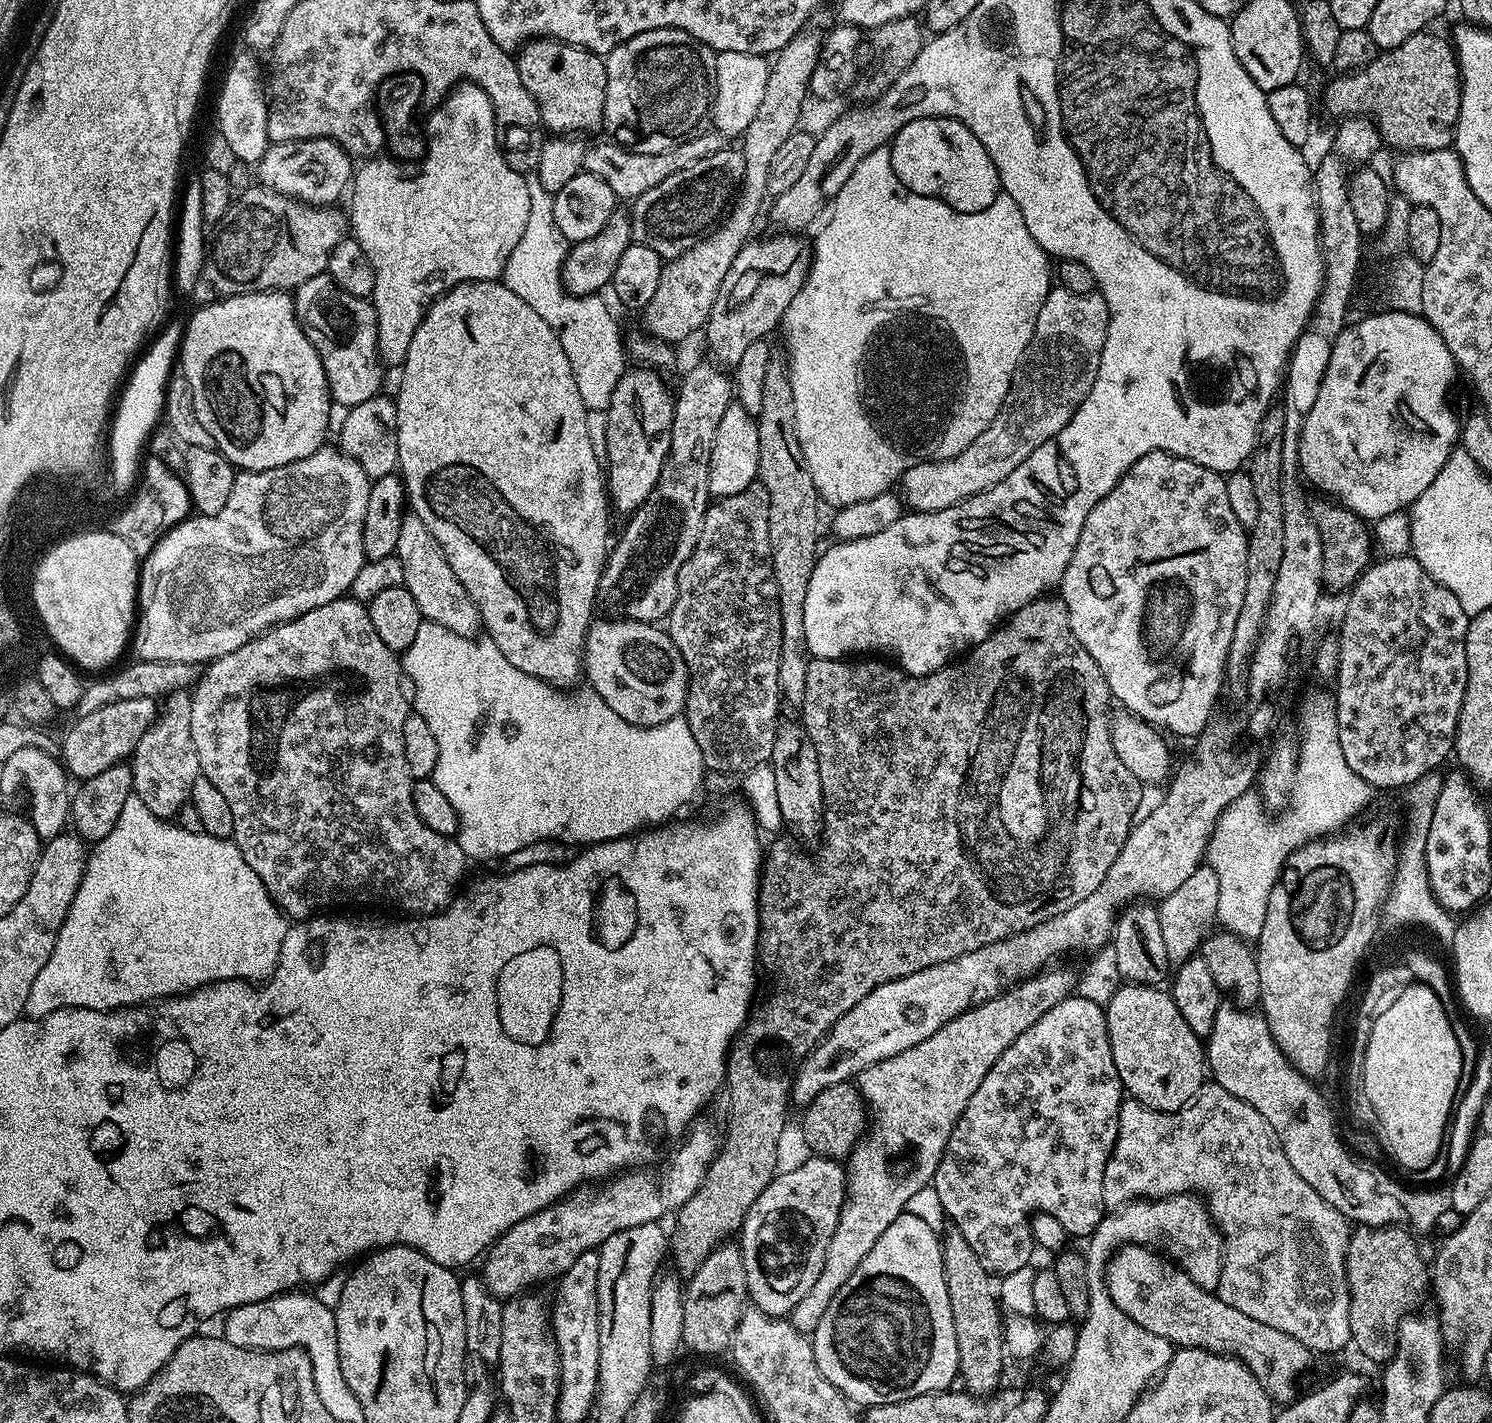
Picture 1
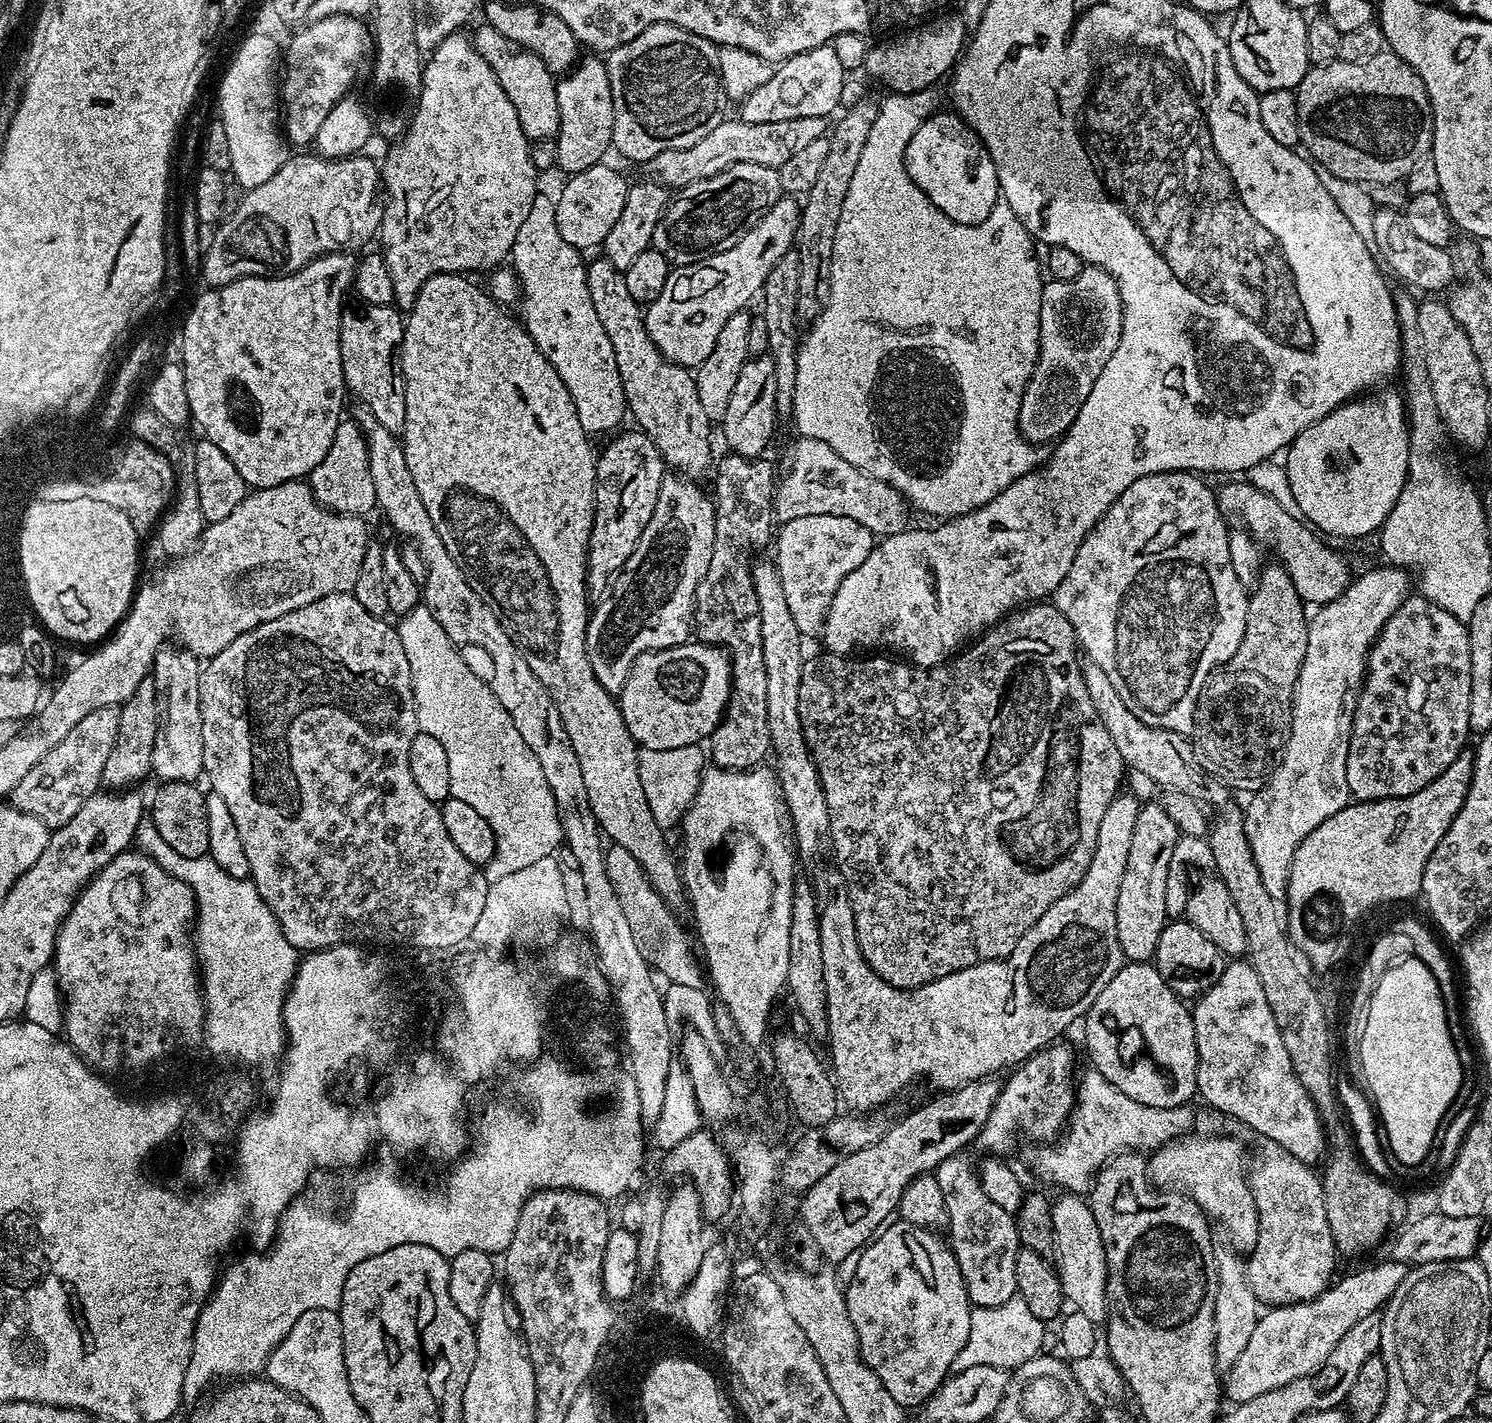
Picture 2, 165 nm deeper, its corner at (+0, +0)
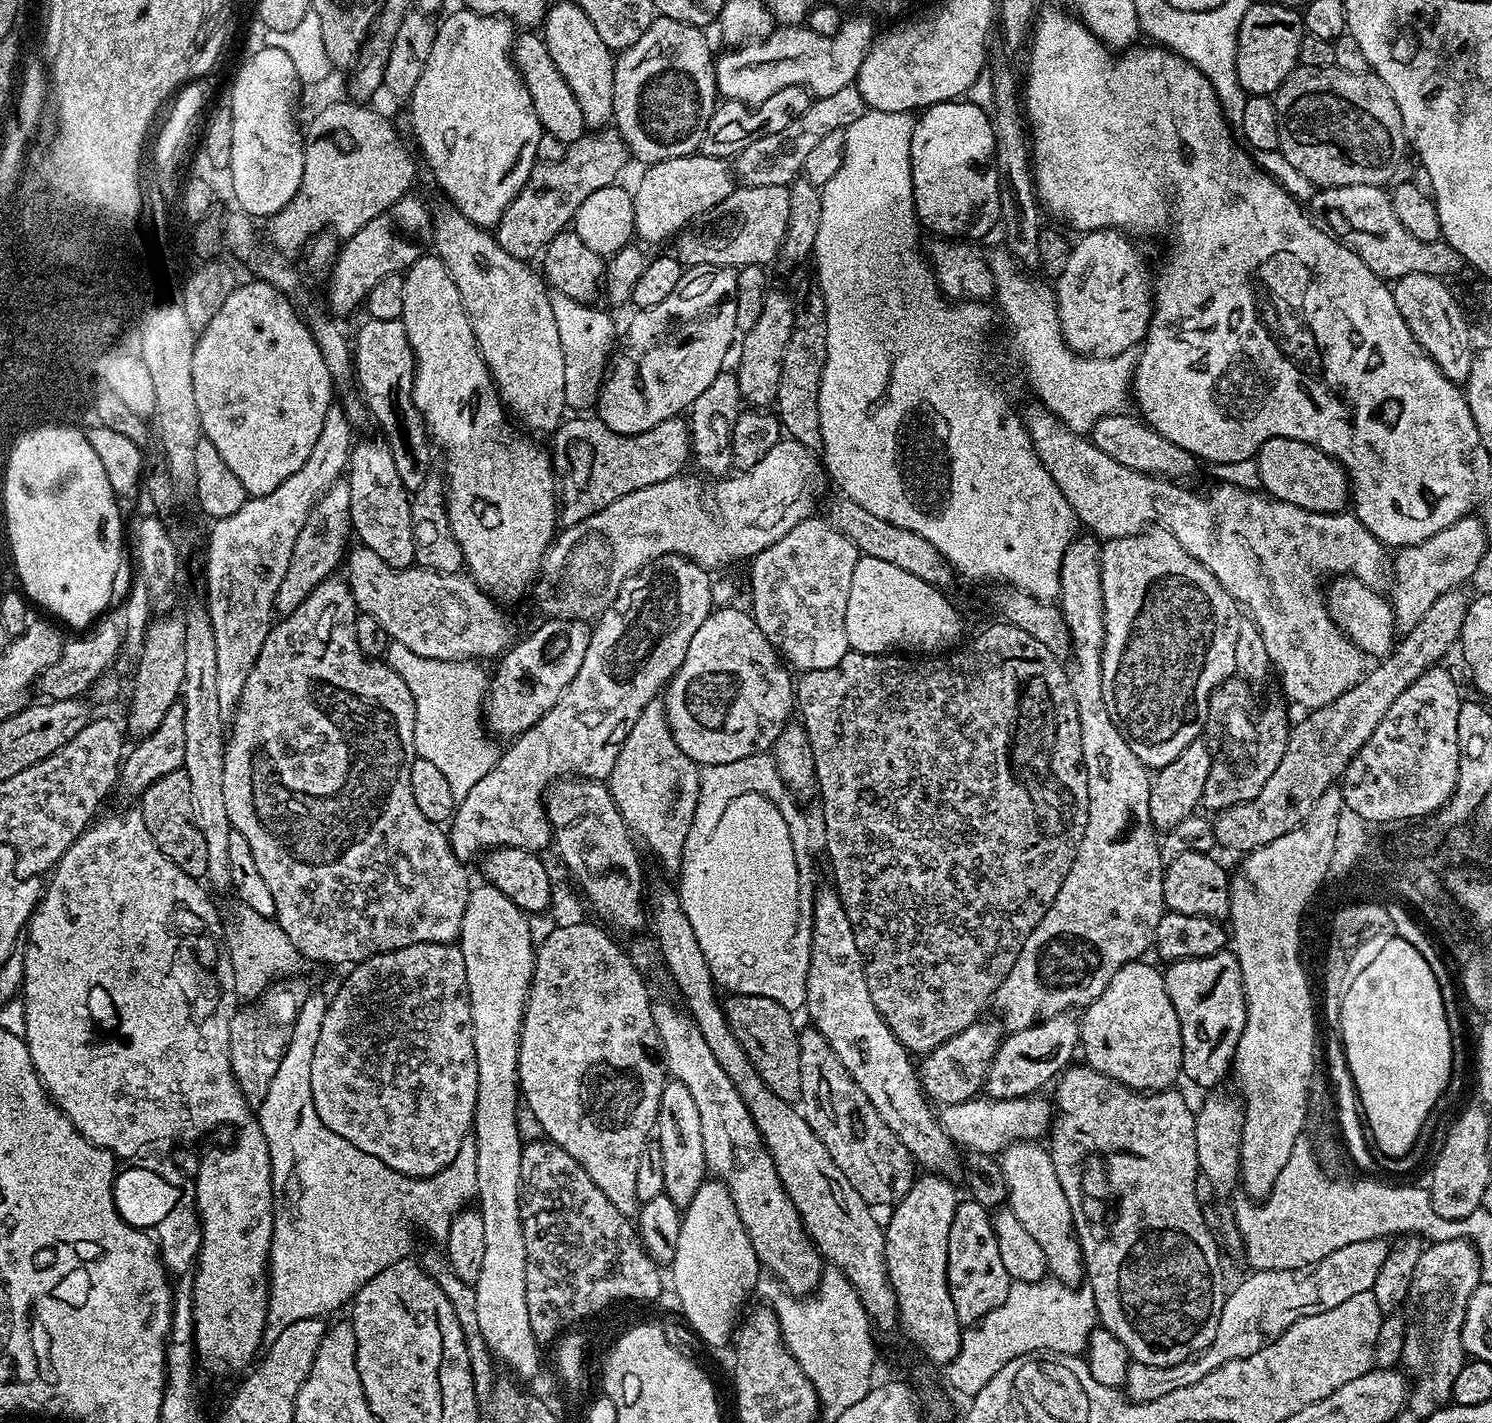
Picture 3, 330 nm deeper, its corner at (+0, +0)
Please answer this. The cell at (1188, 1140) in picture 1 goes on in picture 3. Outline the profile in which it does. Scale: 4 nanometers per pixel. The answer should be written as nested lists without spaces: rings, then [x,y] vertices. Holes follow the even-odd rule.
[[[1033,1094],[1014,1098],[1013,1100],[993,1100],[991,1098],[973,1098],[961,1104],[946,1104],[939,1109],[938,1119],[944,1132],[957,1146],[963,1145],[965,1149],[999,1154],[1009,1148],[1017,1140],[1039,1141],[1040,1135],[1049,1131],[1054,1120],[1054,1104],[1051,1099],[1043,1100],[1043,1095]]]

